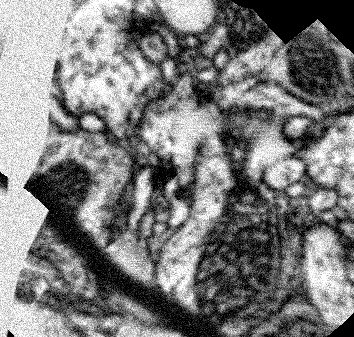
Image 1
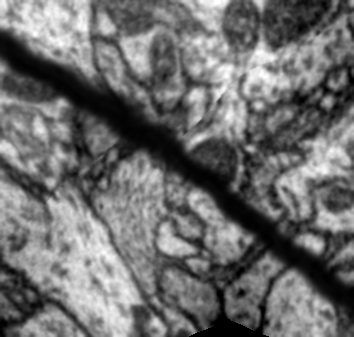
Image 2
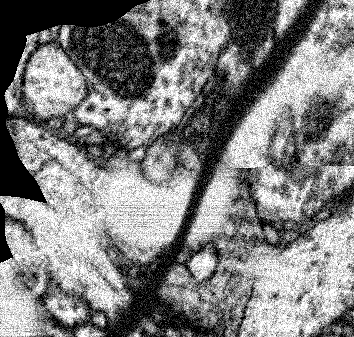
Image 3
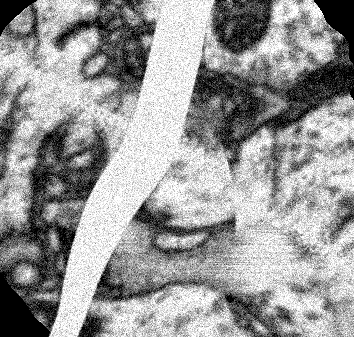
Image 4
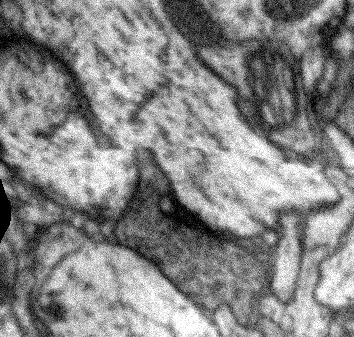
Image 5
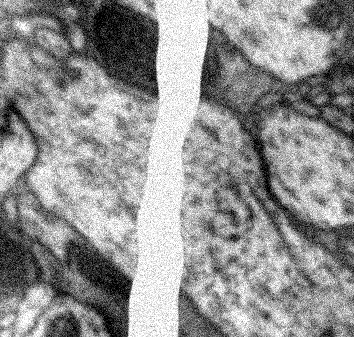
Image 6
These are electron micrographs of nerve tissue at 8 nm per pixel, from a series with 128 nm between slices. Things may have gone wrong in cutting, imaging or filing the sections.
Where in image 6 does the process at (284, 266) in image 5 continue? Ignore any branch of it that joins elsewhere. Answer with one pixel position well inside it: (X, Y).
(55, 43)

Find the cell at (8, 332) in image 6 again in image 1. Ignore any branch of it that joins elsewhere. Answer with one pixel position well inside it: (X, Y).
(152, 43)

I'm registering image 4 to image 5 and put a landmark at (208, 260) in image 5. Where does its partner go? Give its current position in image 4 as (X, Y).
(130, 256)

